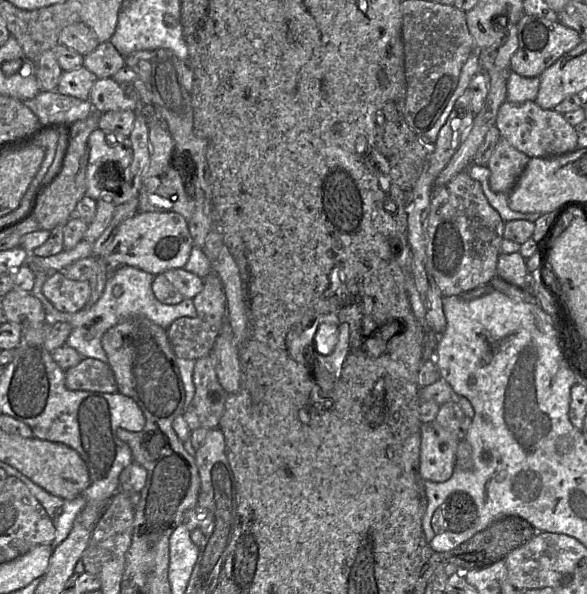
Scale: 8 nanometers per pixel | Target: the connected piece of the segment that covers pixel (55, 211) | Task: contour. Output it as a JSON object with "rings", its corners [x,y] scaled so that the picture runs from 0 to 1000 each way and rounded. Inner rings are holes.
{"rings":[[[167,192],[121,209],[121,237],[104,288],[95,300],[63,328],[56,348],[56,364],[66,377],[66,387],[87,389],[95,380],[109,380],[126,362],[131,342],[145,330],[147,285],[152,268],[152,229],[167,215]]]}

